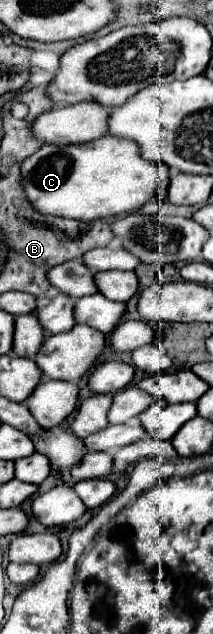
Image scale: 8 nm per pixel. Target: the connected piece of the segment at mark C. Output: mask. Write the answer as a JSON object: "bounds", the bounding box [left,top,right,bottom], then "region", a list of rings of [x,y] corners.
{"bounds":[21,134,169,222],"region":[[[111,134],[87,144],[69,144],[69,146],[43,144],[33,156],[29,156],[23,162],[21,174],[25,194],[33,202],[35,210],[39,210],[41,214],[73,218],[81,222],[93,222],[99,218],[137,212],[153,196],[157,196],[163,202],[165,188],[169,186],[169,170],[165,166],[143,160],[135,142],[129,142],[129,138],[111,138]]]}

